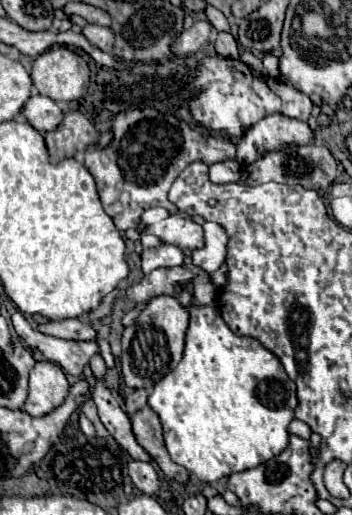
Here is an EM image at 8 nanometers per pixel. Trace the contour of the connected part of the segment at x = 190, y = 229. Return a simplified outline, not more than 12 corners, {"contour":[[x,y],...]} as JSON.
{"contour":[[168,216],[152,226],[166,244],[196,250],[204,230],[190,218]]}

